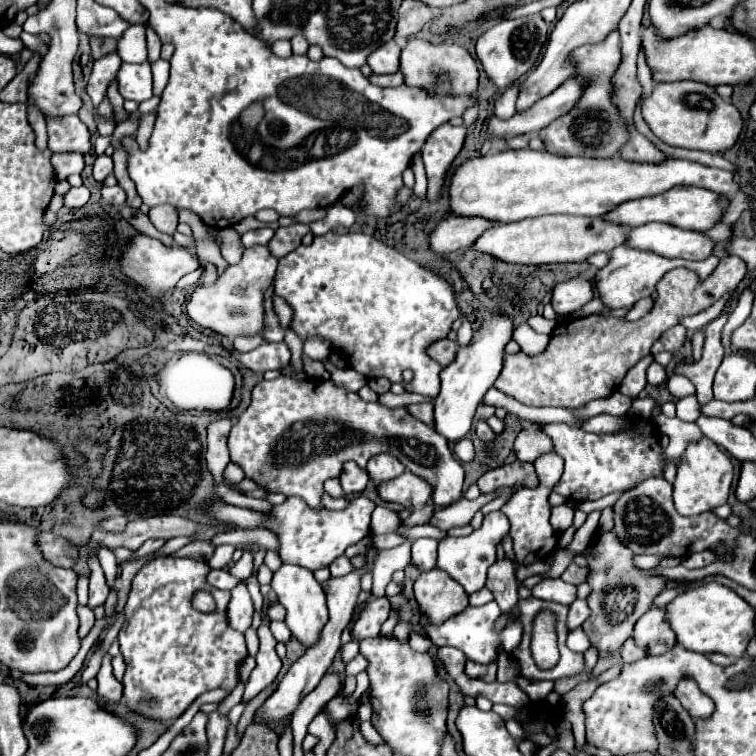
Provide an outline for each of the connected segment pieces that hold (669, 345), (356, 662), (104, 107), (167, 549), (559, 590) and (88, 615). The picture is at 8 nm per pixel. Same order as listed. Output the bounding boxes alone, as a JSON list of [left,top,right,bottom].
[[651,324,686,355],[345,654,368,675],[96,97,116,125],[158,537,192,555],[532,579,578,605],[78,607,94,639]]

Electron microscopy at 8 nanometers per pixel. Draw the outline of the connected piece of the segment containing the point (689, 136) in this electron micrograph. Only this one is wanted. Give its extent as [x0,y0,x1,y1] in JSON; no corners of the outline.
[640,81,742,153]

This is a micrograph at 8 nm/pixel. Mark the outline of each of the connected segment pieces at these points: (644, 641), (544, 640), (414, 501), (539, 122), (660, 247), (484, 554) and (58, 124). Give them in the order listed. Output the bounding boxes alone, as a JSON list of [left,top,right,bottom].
[[634,607,676,655],[530,611,560,669],[378,471,432,509],[488,77,584,137],[628,223,714,259],[436,511,510,593],[48,115,90,153]]

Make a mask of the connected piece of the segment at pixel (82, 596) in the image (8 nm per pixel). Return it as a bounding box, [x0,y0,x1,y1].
[78,573,88,605]

